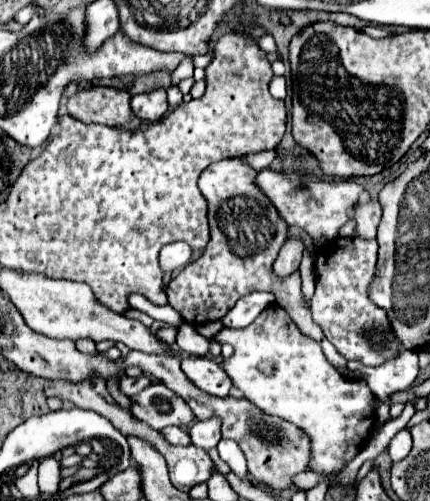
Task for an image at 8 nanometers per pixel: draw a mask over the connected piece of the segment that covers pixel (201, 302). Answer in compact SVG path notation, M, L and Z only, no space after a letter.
M224 159L208 165L198 181L202 195L208 201L208 225L210 243L204 253L188 263L168 285L168 303L182 315L184 321L202 325L208 321L220 321L234 303L254 291L272 291L278 305L288 311L296 325L314 341L318 341L329 363L340 373L346 374L347 360L320 333L320 327L312 321L310 309L302 305L300 273L292 277L276 277L272 263L278 257L280 247L288 237L288 223L280 217L272 201L256 185L258 171L240 159Z

